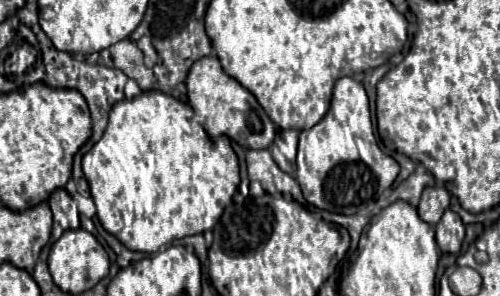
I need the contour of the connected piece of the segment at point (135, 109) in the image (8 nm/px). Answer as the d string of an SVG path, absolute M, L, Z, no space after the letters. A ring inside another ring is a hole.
M160 90L142 92L132 100L116 102L110 110L110 122L104 136L84 156L82 168L104 230L114 234L128 250L148 254L184 236L202 234L214 228L240 183L238 158L230 140L226 136L210 140L206 130L194 122L188 104Z

